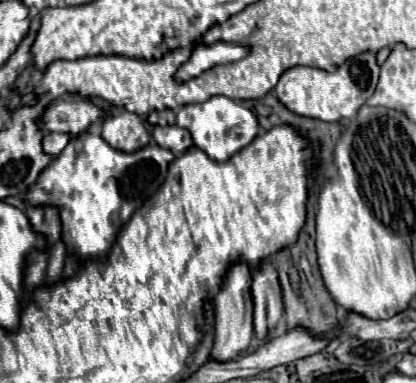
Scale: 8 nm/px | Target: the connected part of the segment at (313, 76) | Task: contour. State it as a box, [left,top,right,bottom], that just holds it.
[275,51,379,121]

